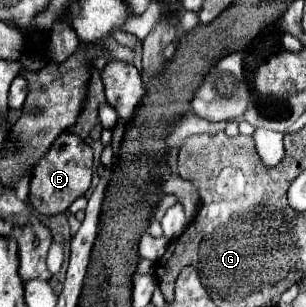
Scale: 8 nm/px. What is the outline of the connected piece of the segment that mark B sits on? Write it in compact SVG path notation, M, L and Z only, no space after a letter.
M63 131L55 143L51 143L45 157L33 167L29 181L29 201L31 205L45 217L53 217L65 213L69 205L83 197L91 185L93 177L93 149L75 133Z

